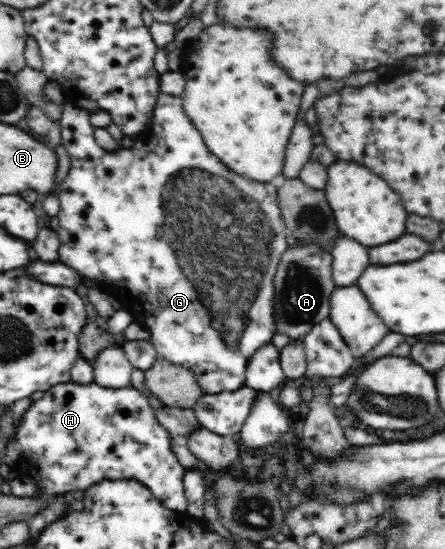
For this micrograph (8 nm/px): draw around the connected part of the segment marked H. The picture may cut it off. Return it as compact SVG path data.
M73 381L52 385L52 388L44 392L44 396L42 396L40 400L33 402L23 414L20 424L18 425L18 432L16 432L16 440L18 440L18 444L20 444L20 450L22 450L24 458L34 466L34 474L32 474L32 476L36 478L36 482L40 482L40 486L42 486L40 490L42 490L44 496L50 496L50 494L64 494L64 492L71 493L74 492L74 490L78 490L78 488L86 490L92 485L100 483L102 480L136 479L139 480L140 483L144 483L167 509L186 513L188 503L183 487L184 466L180 464L178 457L170 451L171 437L171 434L166 431L166 429L162 428L160 423L158 423L158 419L154 417L152 407L150 407L148 403L146 394L142 394L140 390L136 390L132 386L121 389L111 389L102 387L102 385L96 383L76 384Z

